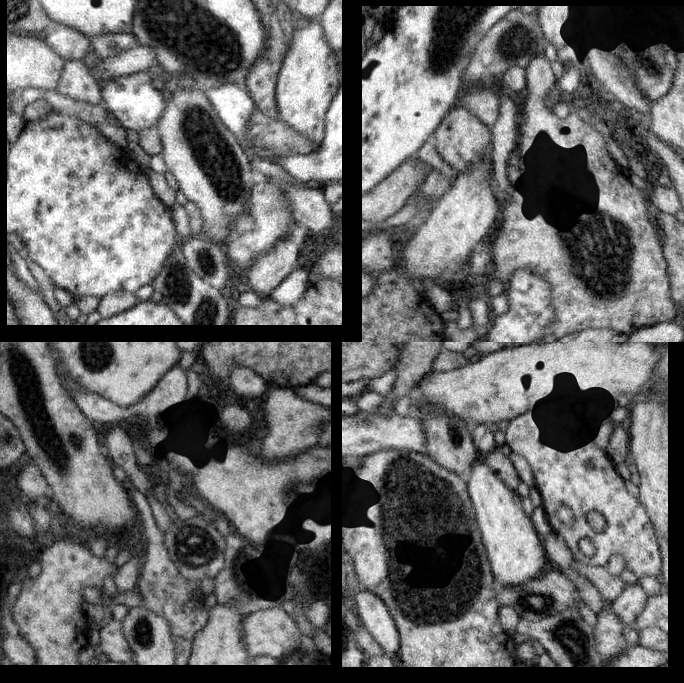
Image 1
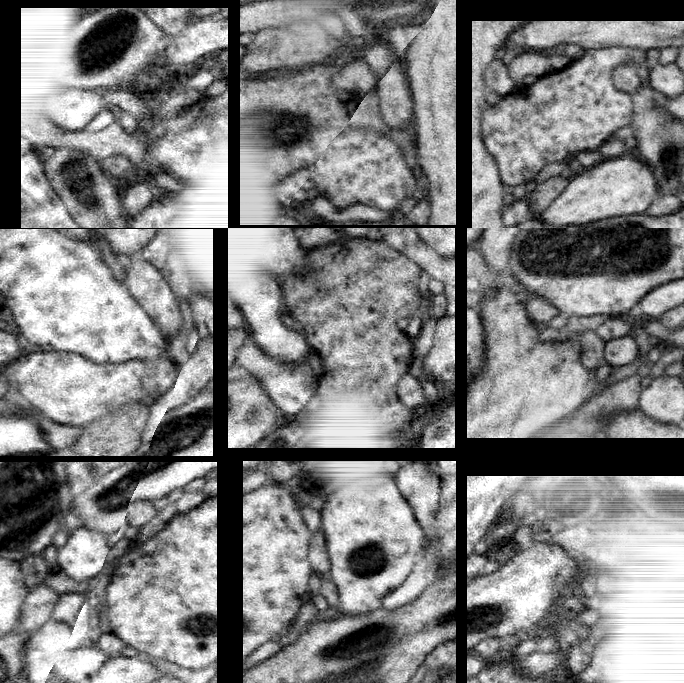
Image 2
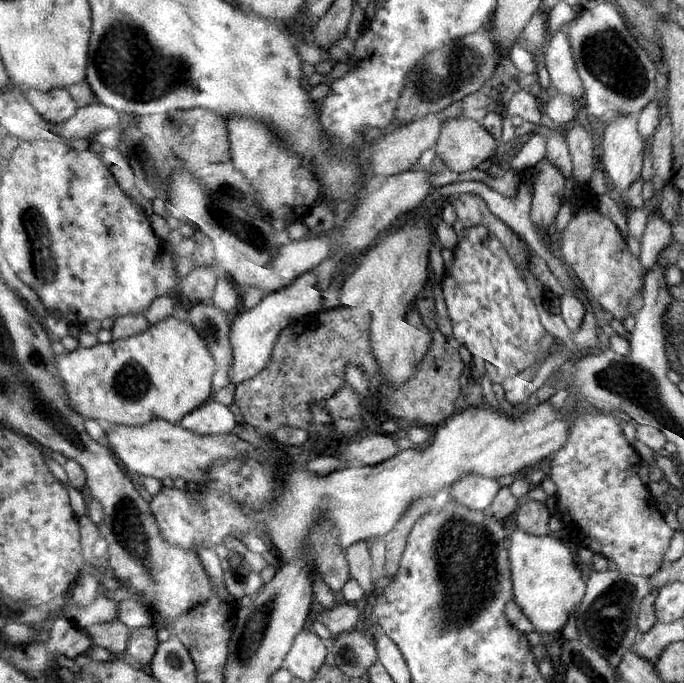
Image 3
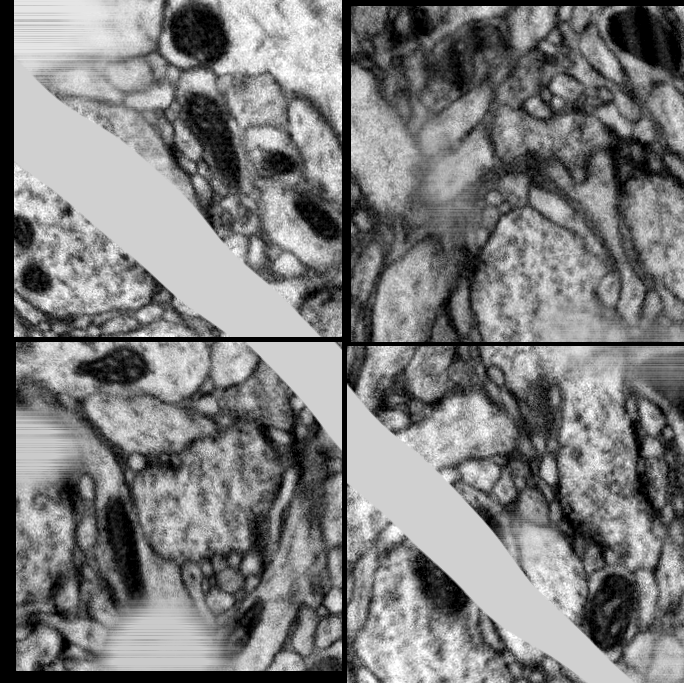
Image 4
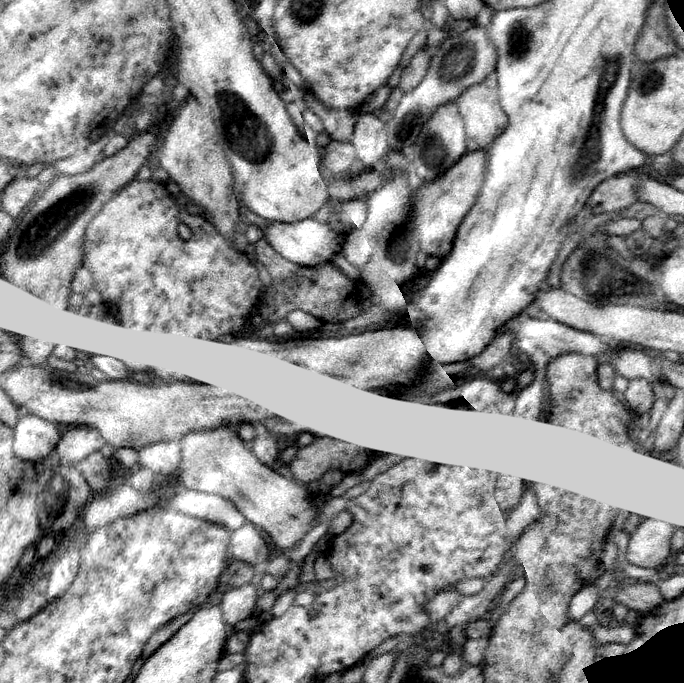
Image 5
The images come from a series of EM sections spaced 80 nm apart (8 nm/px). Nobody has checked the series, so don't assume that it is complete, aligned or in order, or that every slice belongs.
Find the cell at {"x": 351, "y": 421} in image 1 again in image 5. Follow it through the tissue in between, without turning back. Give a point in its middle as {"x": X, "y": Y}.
{"x": 246, "y": 545}

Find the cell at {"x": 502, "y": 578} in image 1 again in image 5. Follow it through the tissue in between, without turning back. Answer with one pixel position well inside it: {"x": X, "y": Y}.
{"x": 180, "y": 668}

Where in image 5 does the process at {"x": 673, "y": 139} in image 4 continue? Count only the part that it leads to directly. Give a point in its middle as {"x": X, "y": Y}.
{"x": 648, "y": 548}

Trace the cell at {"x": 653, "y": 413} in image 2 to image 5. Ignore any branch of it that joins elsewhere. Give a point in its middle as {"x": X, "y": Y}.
{"x": 33, "y": 438}

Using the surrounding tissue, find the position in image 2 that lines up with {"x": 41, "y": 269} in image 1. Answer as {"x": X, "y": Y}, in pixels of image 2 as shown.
{"x": 279, "y": 628}

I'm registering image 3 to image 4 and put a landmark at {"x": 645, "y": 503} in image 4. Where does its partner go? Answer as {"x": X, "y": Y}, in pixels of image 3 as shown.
{"x": 651, "y": 507}

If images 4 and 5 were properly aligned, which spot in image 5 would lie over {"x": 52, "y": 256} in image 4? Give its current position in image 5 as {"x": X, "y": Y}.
{"x": 338, "y": 8}

